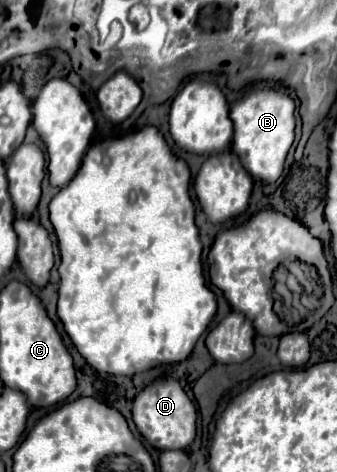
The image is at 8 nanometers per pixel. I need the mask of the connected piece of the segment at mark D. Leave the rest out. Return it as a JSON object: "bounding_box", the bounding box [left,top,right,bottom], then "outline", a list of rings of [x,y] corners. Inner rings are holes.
{"bounding_box":[132,378,196,450],"outline":[[[176,378],[154,380],[132,400],[132,418],[138,432],[156,450],[182,450],[194,440],[196,408]]]}

